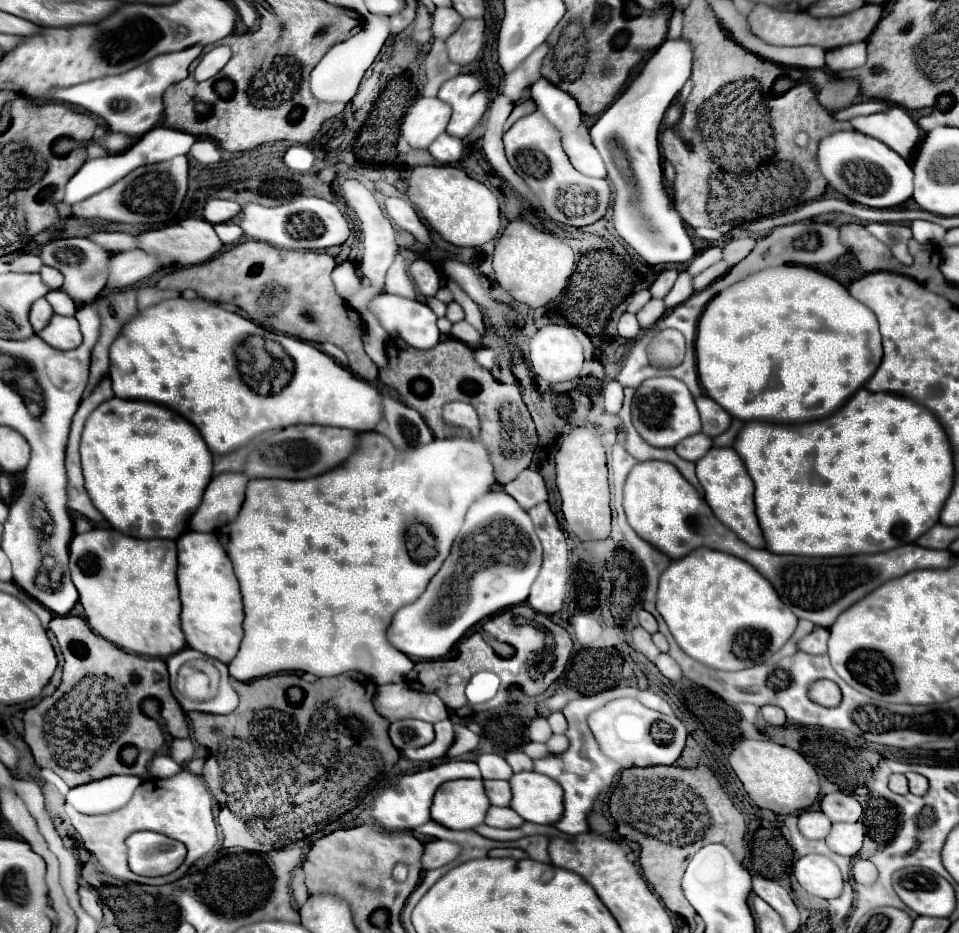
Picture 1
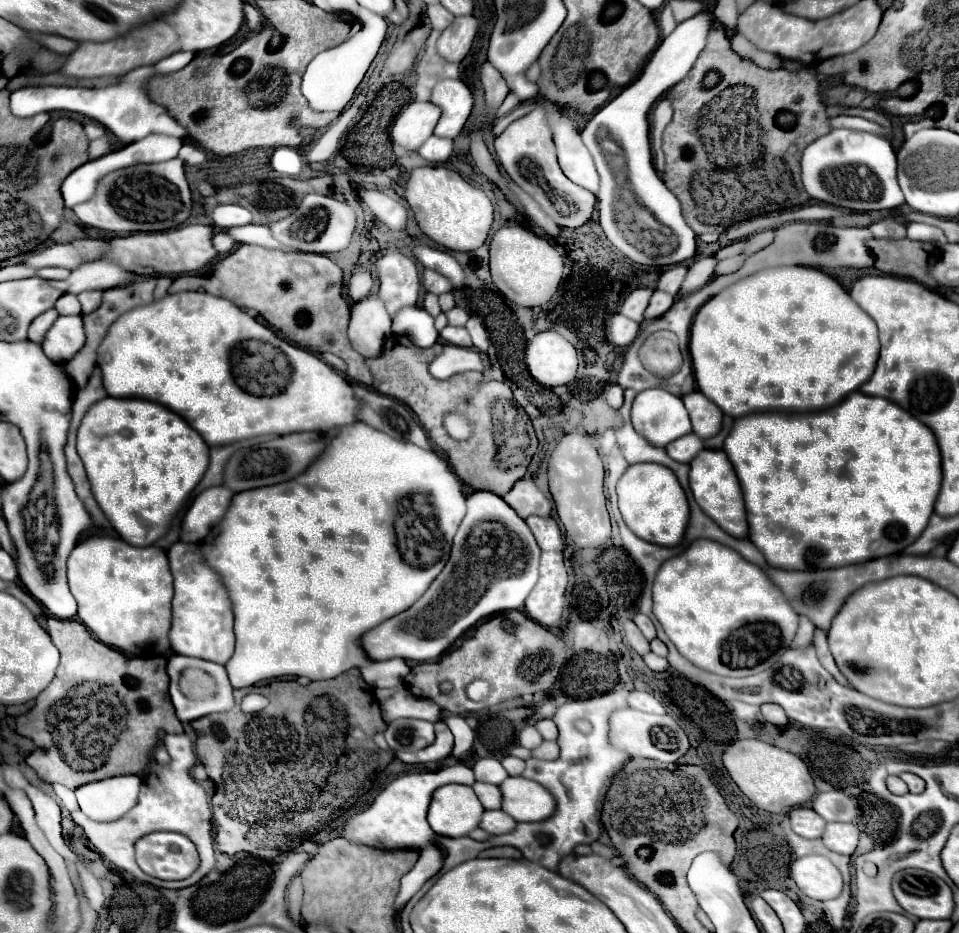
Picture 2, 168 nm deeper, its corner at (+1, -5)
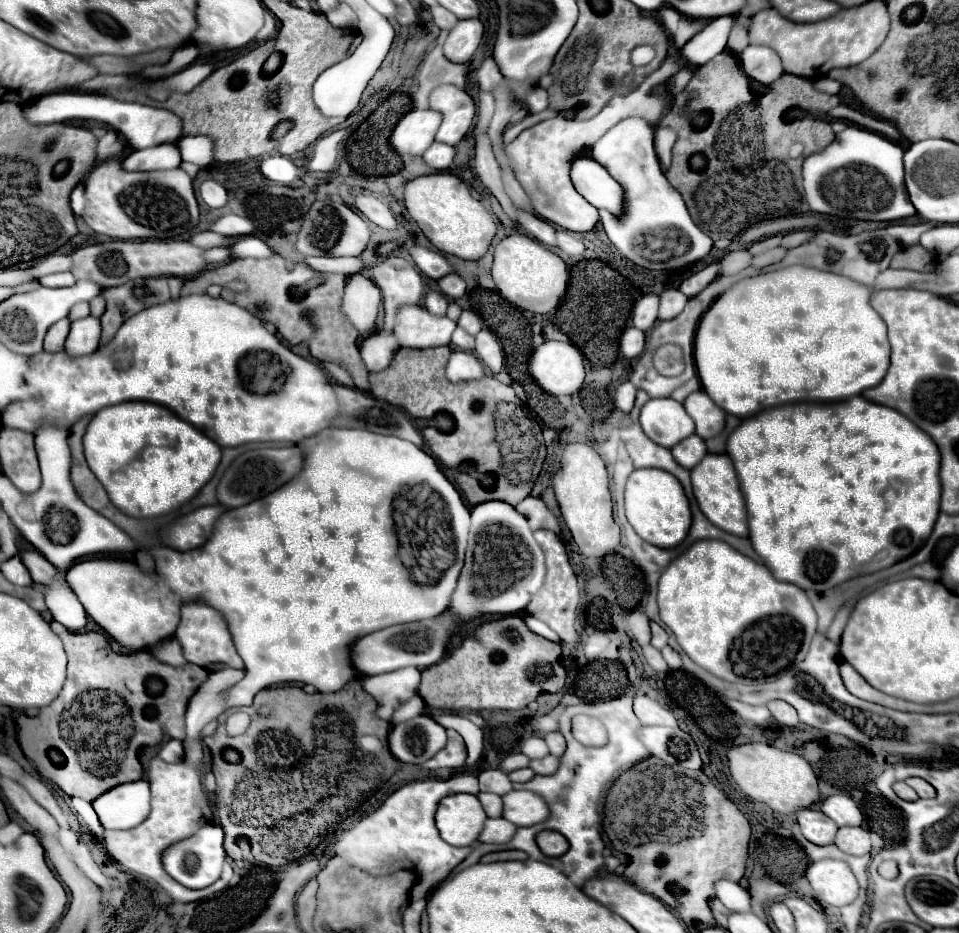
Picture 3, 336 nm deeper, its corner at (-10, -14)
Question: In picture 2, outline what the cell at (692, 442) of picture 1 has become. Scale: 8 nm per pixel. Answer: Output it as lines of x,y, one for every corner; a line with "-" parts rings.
694,433
684,435
684,437
676,439
674,443
670,443
670,445
666,447
668,455
670,455
672,459
680,461
680,463
690,463
702,449
704,449
704,443
702,443
702,439
700,439
698,435
694,435

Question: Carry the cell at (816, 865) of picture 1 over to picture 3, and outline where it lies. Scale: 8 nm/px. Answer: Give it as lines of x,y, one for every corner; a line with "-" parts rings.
819,860
807,868
807,878
819,904
847,906
859,894
859,884
843,860

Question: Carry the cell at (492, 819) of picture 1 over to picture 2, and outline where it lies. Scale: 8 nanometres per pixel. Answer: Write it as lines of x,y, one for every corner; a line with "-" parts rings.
484,811
480,827
492,835
504,835
504,833
514,831
516,821
504,811

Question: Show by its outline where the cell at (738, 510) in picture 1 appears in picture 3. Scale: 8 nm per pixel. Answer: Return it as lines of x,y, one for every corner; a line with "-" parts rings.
707,454
691,470
691,484
693,484
695,500
709,522
713,522
717,528
721,528
729,534
735,534
735,536
747,536
749,534
745,500
743,500
743,494
739,490
735,468
733,468
731,458
727,454

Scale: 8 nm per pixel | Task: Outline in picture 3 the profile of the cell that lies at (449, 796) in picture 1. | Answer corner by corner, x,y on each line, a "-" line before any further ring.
473,794
445,796
435,814
437,830
451,846
471,846
483,830
485,820
487,816

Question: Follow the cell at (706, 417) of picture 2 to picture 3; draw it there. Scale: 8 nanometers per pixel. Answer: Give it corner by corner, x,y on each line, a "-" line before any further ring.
697,390
693,394
689,394
683,402
687,414
693,418
695,422
695,432
697,436
701,436
703,440
717,436
723,426
725,426
725,412
703,392

